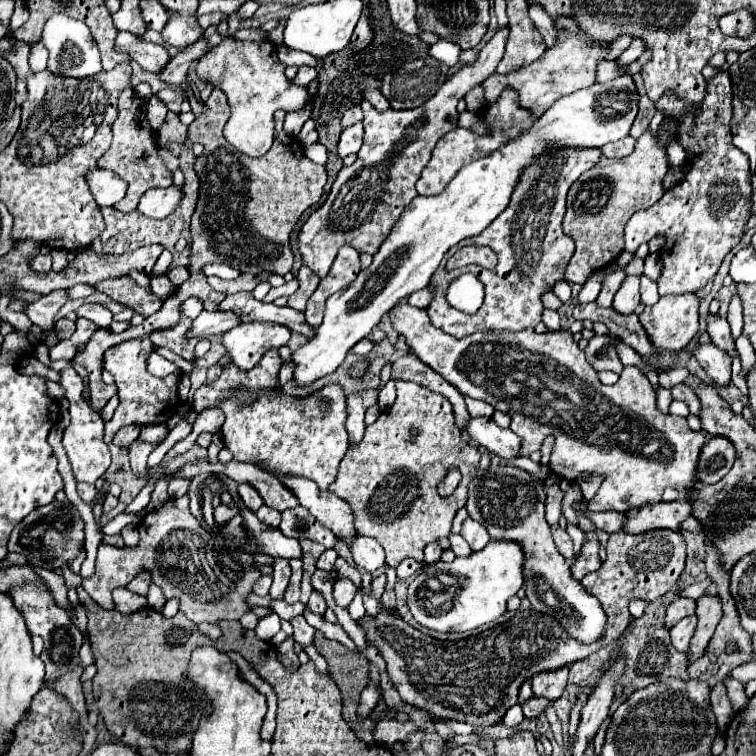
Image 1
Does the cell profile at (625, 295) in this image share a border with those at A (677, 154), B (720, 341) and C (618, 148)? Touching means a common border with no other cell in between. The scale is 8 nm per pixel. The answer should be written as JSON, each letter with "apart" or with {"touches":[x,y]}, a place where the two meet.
{"A":"apart","B":"apart","C":"apart"}

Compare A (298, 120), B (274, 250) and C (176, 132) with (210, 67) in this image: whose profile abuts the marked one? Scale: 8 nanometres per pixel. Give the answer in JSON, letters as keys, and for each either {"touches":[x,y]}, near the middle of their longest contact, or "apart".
{"A":{"touches":[300,110]},"B":{"touches":[228,120]},"C":"apart"}

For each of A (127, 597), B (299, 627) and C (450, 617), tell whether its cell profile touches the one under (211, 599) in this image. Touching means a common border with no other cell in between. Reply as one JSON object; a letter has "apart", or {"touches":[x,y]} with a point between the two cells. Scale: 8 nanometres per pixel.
{"A":{"touches":[112,596]},"B":"apart","C":"apart"}

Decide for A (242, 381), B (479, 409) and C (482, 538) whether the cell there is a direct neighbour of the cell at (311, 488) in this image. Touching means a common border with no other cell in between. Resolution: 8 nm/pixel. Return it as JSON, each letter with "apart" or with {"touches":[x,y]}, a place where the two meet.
{"A":{"touches":[305,478]},"B":"apart","C":"apart"}

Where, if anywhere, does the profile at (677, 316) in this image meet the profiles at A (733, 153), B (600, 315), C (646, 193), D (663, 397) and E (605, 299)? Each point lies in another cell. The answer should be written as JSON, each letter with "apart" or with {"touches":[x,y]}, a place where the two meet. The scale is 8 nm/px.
{"A":{"touches":[677,294]},"B":{"touches":[647,334]},"C":"apart","D":"apart","E":"apart"}

